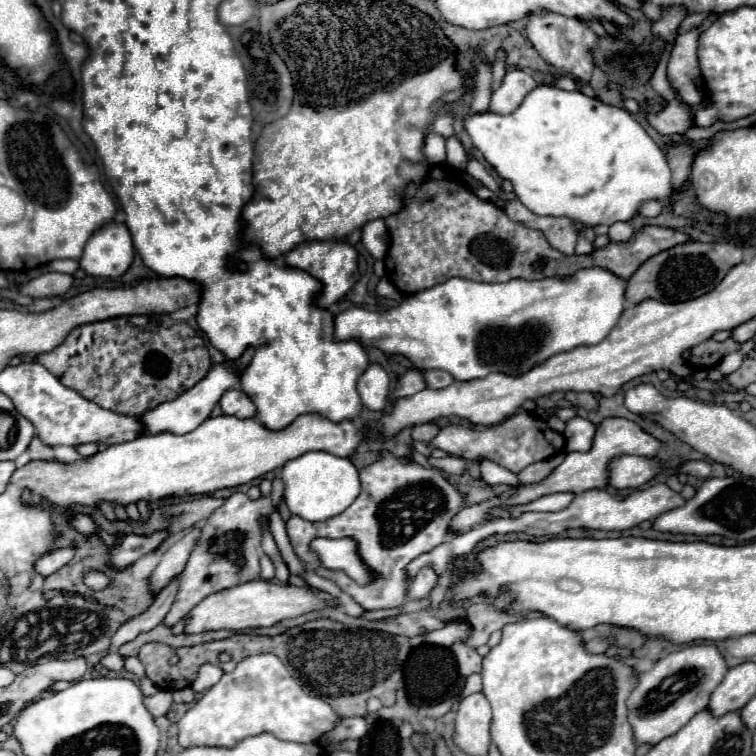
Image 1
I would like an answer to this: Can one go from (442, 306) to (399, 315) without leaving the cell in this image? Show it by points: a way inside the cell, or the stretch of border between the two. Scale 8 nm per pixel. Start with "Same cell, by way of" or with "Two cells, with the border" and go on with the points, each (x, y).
Same cell, by way of (420, 307)

